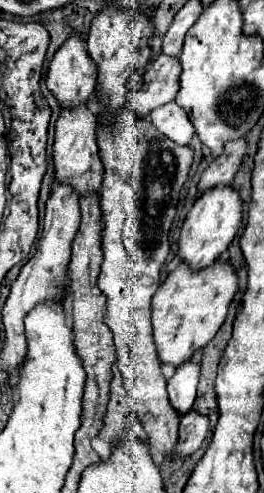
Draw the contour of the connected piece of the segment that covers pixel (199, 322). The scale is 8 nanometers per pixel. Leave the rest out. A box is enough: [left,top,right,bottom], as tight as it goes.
[151,262,237,368]

